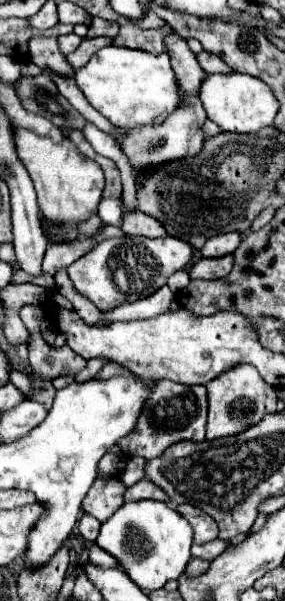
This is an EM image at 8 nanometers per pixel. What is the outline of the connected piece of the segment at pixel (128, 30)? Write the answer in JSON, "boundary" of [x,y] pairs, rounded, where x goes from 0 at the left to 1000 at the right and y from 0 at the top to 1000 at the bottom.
{"boundary":[[[414,32],[421,42],[421,55],[400,65],[400,75],[421,78],[449,78],[449,82],[505,82],[533,92],[561,92],[582,85],[575,68],[568,68],[568,48],[491,48],[470,38],[456,38],[449,32]]]}

